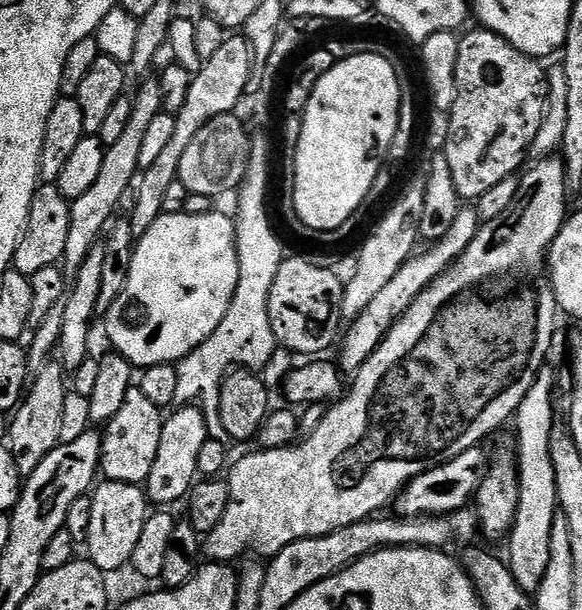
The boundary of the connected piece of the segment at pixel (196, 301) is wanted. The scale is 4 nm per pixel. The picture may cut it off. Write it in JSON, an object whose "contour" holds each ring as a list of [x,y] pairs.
{"contour":[[[219,211],[205,214],[164,213],[143,237],[138,238],[125,287],[121,295],[117,295],[113,307],[105,311],[110,348],[140,370],[178,363],[182,357],[189,355],[189,351],[205,343],[213,331],[217,331],[217,323],[225,319],[225,311],[229,311],[229,303],[233,303],[238,274],[235,221],[232,218]]]}

